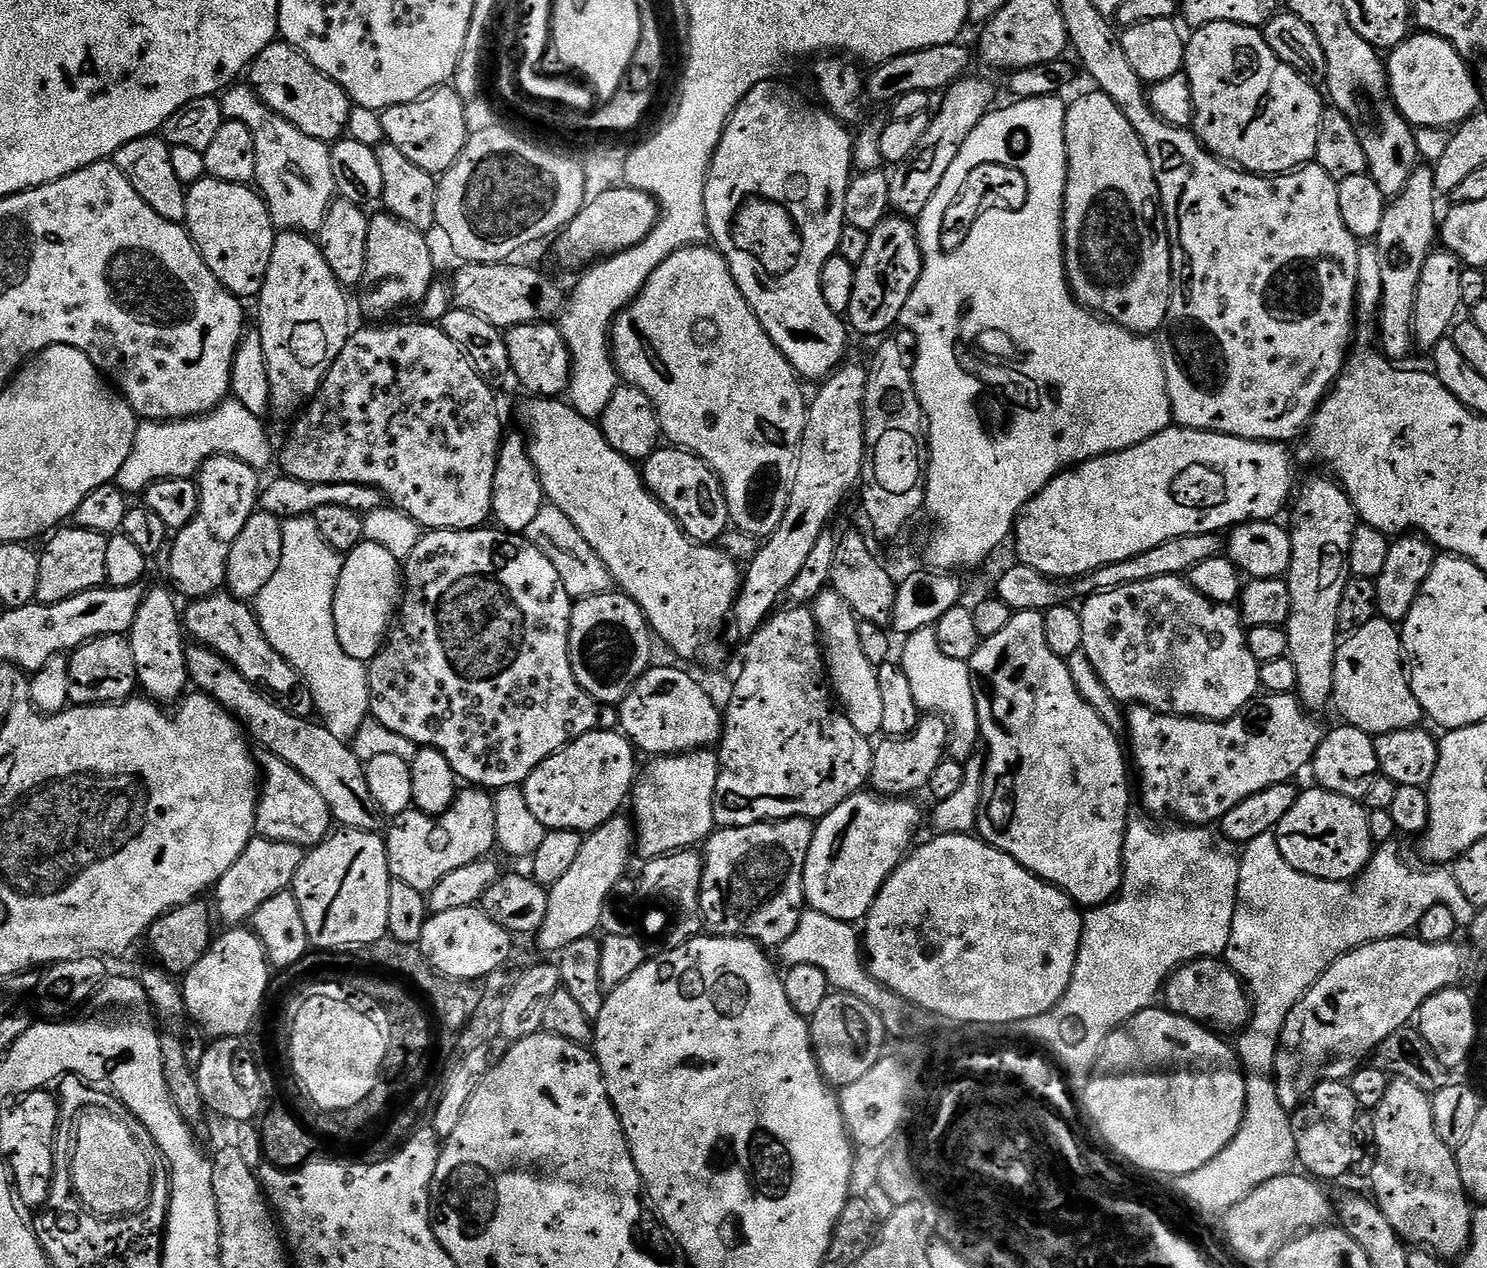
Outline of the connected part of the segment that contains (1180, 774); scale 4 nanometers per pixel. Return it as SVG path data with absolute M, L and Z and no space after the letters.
M1270 692L1257 695L1251 707L1241 712L1239 716L1231 716L1228 720L1200 720L1196 716L1171 716L1165 712L1154 710L1145 704L1131 705L1126 712L1126 744L1130 749L1130 760L1134 765L1135 779L1136 776L1140 779L1140 800L1144 803L1145 810L1149 812L1147 815L1149 817L1157 816L1157 818L1152 818L1160 822L1167 821L1164 820L1167 816L1173 816L1176 819L1173 821L1183 822L1188 826L1212 826L1222 819L1227 812L1234 810L1234 806L1238 806L1238 802L1250 798L1250 794L1258 794L1258 790L1266 790L1275 784L1289 783L1293 778L1296 778L1292 776L1298 775L1303 768L1305 771L1311 765L1312 756L1326 735L1325 729L1320 729L1319 722L1312 716L1315 715L1309 714L1292 692Z

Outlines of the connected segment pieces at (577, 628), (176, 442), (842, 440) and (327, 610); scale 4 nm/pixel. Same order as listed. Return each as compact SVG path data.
M609 590L601 596L585 596L572 605L570 634L568 635L568 660L572 663L574 678L601 705L616 706L626 698L628 691L642 678L642 674L653 667L652 640L654 633L648 627L643 610L623 592Z
M234 398L225 400L205 416L141 423L136 430L130 458L126 458L114 483L125 494L143 494L150 485L160 480L195 477L211 456L233 456L254 469L263 469L272 452L272 444L264 433L264 423L261 417L250 414L250 410Z
M845 363L836 369L819 385L820 393L811 397L808 410L808 421L804 427L804 437L800 443L800 460L796 463L794 486L790 490L790 502L786 506L786 514L774 530L772 536L767 537L757 547L755 556L747 561L746 571L742 576L740 595L732 608L731 619L736 620L736 632L741 638L755 634L764 621L773 615L776 603L787 593L788 588L798 578L802 565L810 550L814 550L814 542L829 527L832 515L840 508L840 503L852 492L852 487L861 483L864 474L864 391L868 381L868 368L865 365Z
M296 517L281 523L283 530L282 562L278 566L278 574L262 586L262 590L254 601L254 611L264 631L264 637L294 666L294 670L306 685L307 691L316 700L316 712L324 727L334 734L334 738L350 742L352 752L368 763L381 754L398 754L403 761L412 763L419 752L419 745L402 738L400 734L386 730L381 724L370 720L370 682L368 681L368 664L358 658L350 658L346 650L342 650L342 642L338 642L338 634L334 626L333 598L336 593L337 580L341 574L343 559L333 550L318 532L313 517Z

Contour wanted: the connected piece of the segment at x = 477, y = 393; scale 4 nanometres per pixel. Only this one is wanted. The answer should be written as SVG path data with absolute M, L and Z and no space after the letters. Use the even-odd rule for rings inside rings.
M419 322L420 324L396 324L393 328L384 328L388 326L368 326L372 328L360 328L351 333L346 342L346 346L342 346L342 354L338 354L338 358L330 366L330 370L324 375L324 381L320 383L320 389L316 391L316 395L307 401L306 407L299 413L300 421L296 424L296 429L288 436L288 441L284 444L284 449L280 452L280 469L279 471L286 476L293 476L302 482L310 482L311 484L365 484L371 488L376 488L379 492L384 493L385 497L390 501L391 507L399 509L409 516L421 529L431 530L434 532L469 532L475 528L483 528L489 523L492 516L492 495L494 494L494 474L496 473L496 463L500 457L500 445L502 443L502 431L500 432L500 408L496 405L496 396L492 393L493 386L487 379L480 375L479 369L472 364L468 357L468 353L460 347L458 342L454 342L442 327L432 322Z

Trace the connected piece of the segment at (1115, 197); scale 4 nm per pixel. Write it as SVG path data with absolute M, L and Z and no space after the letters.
M1091 90L1085 96L1077 98L1073 104L1067 105L1064 113L1064 137L1068 147L1068 185L1064 191L1064 269L1068 275L1068 287L1078 303L1084 305L1089 312L1095 312L1128 332L1137 334L1156 334L1163 329L1164 319L1172 297L1172 243L1168 240L1168 225L1164 223L1158 182L1154 178L1154 166L1150 166L1150 158L1140 141L1140 135L1126 122L1126 114L1110 102L1110 98L1099 90Z

